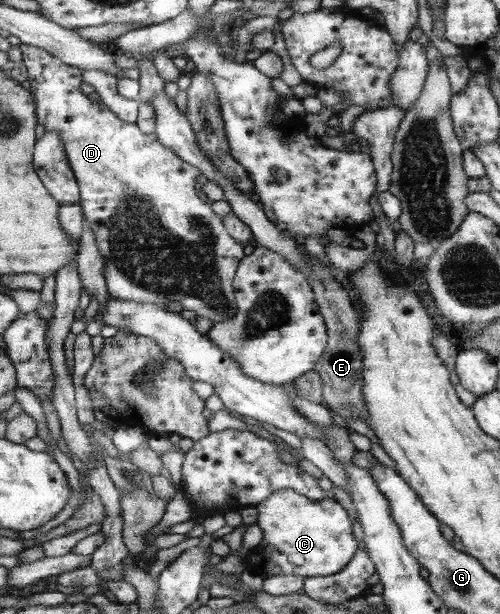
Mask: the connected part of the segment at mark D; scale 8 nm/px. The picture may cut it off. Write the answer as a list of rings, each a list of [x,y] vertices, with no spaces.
[[[24,44],[19,45],[23,56],[23,63],[27,66],[28,80],[31,82],[31,91],[37,97],[37,115],[41,121],[45,132],[57,132],[63,142],[64,151],[68,163],[73,170],[76,182],[79,186],[79,205],[81,212],[88,224],[89,228],[94,231],[96,244],[99,248],[99,253],[105,258],[103,275],[107,289],[112,298],[122,299],[125,301],[138,301],[139,303],[152,303],[166,305],[168,302],[181,302],[183,310],[194,310],[197,316],[207,316],[213,323],[221,323],[227,321],[237,314],[236,289],[233,287],[233,280],[236,278],[237,268],[241,264],[241,260],[245,258],[244,247],[241,241],[234,240],[230,236],[228,229],[225,227],[223,217],[212,212],[212,207],[206,202],[202,202],[202,198],[198,196],[196,188],[194,188],[194,176],[200,176],[201,170],[182,161],[182,158],[176,158],[173,149],[168,150],[166,145],[163,145],[158,140],[156,134],[144,133],[138,128],[137,124],[128,124],[124,120],[120,120],[116,113],[110,112],[104,104],[94,104],[88,96],[84,96],[80,92],[80,84],[82,84],[83,70],[74,68],[73,65],[68,65],[53,53],[46,52],[46,49],[36,48],[34,45]]]

